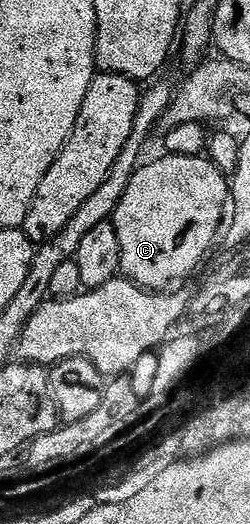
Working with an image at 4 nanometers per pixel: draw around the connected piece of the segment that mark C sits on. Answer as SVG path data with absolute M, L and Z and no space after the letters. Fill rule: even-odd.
M169 154L157 158L154 162L146 161L138 165L137 171L123 192L117 210L111 219L115 232L119 236L121 253L121 274L142 290L165 292L176 282L189 278L197 270L197 265L209 254L213 241L217 238L217 225L221 222L221 213L226 213L227 203L231 198L231 186L226 175L205 156L179 156Z

